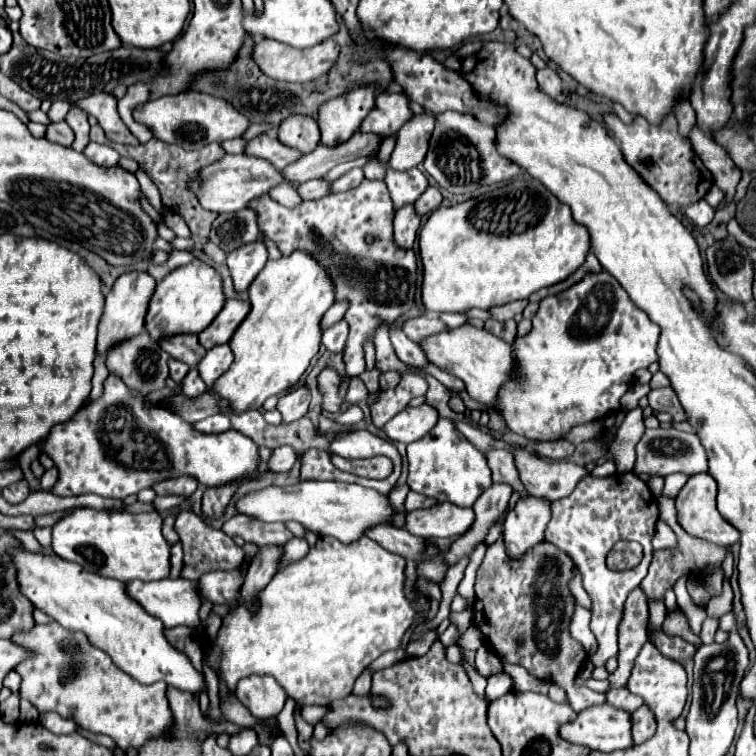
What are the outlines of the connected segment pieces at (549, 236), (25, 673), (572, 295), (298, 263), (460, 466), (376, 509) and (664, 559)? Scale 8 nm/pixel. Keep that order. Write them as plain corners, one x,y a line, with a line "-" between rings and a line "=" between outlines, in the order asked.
516,178
478,198
450,208
436,208
422,226
418,242
424,266
422,302
428,312
440,314
464,312
468,308
486,310
494,304
508,304
564,280
584,262
590,250
590,232
572,218
570,208
560,204
544,184
534,178
=
52,622
46,626
36,624
30,632
20,632
12,640
28,650
34,650
34,658
20,662
14,670
22,676
20,698
28,700
38,712
58,712
62,718
74,720
76,724
94,734
106,734
124,752
128,748
140,752
140,748
148,740
170,736
174,732
174,720
166,698
166,684
156,682
146,686
138,680
132,680
132,676
120,672
120,668
112,664
112,658
106,652
100,652
100,648
92,648
92,644
88,644
88,638
82,632
68,632
66,628
60,628
60,624
=
604,270
586,274
580,282
556,296
546,296
532,320
532,330
514,342
516,356
520,356
520,368
524,368
524,380
520,386
512,384
512,388
504,388
504,404
498,408
504,416
504,422
512,432
524,434
530,440
556,440
572,426
616,412
620,408
622,394
632,386
634,372
638,368
648,368
658,360
658,336
660,328
644,310
632,304
618,280
=
294,252
288,258
280,258
264,266
264,272
260,272
248,288
248,300
250,300
250,312
232,336
234,362
228,368
228,372
224,372
210,388
212,394
228,400
228,408
224,410
228,414
260,410
266,398
284,394
300,380
300,376
306,372
310,360
320,348
320,336
322,336
320,318
334,304
334,292
332,292
332,282
328,280
320,264
314,264
314,260
308,254
=
438,418
436,426
424,438
408,444
408,464
410,490
424,496
432,496
438,502
472,506
478,496
492,484
490,468
486,464
484,454
460,434
454,420
450,418
=
300,482
284,488
270,486
244,496
238,502
238,510
264,522
296,520
318,536
334,536
344,544
360,540
366,530
378,524
392,524
396,514
388,496
378,490
346,482
=
658,498
658,506
660,506
660,520
668,522
670,528
674,530
676,538
678,538
678,544
674,548
664,548
664,550
656,550
654,552
654,558
650,562
650,570
648,570
648,576
642,580
640,588
642,592
646,594
646,600
664,600
664,594
668,590
674,588
674,584
682,578
682,576
688,576
688,578
696,578
696,580
702,580
706,570
708,568
720,568
728,550
726,548
716,548
714,544
708,544
704,540
696,540
694,536
688,536
678,520
676,520
676,508
674,508
674,500
672,498

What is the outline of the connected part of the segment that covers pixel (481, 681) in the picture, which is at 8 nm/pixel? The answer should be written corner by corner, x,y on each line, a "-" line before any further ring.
466,659
463,660
462,662
462,666
465,668
470,681
472,682
474,691
476,692
476,694
478,694
479,696
482,696
482,698
484,698
485,702
487,704
489,704
489,700
485,694
485,688
487,685
487,679
483,676
481,676
476,669
470,664
468,663
468,661

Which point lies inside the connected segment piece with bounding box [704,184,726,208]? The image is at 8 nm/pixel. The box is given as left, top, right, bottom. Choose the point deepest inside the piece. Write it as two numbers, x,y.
715,195

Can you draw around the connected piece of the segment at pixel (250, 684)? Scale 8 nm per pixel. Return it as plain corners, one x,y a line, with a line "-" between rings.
272,676
242,678
234,694
256,718
278,716
286,700
284,688

